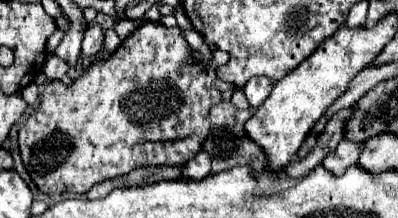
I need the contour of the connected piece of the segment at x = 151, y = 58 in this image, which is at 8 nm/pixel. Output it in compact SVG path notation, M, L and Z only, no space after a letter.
M144 20L110 58L92 64L72 84L50 80L44 86L38 110L18 130L22 162L36 186L48 196L86 196L94 184L124 176L136 166L186 164L200 152L210 132L210 88L212 80L192 56L182 30Z

